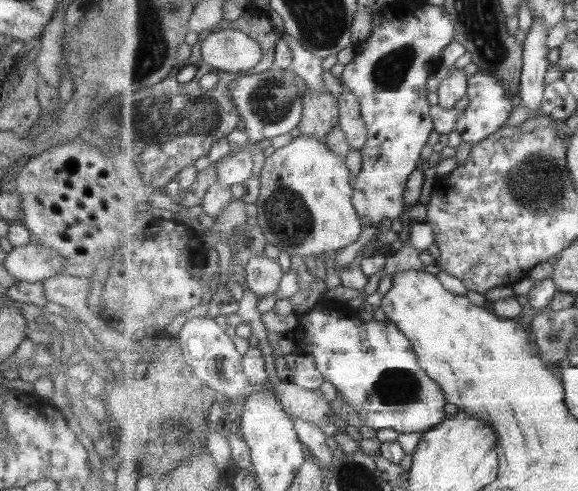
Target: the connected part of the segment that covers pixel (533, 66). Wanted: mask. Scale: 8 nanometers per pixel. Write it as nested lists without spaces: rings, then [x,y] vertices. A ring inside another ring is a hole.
[[[533,16],[533,23],[524,41],[524,67],[520,82],[521,105],[529,110],[529,117],[533,117],[532,110],[541,108],[546,90],[546,74],[552,62],[549,61],[549,47],[547,44],[550,30],[541,17]]]

